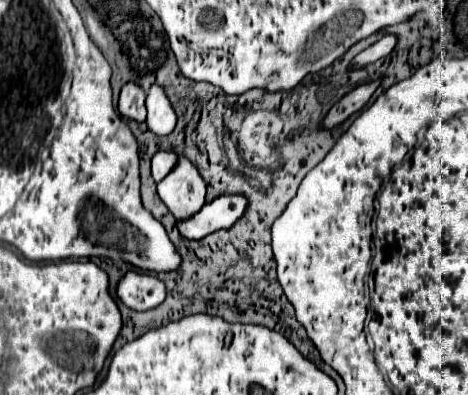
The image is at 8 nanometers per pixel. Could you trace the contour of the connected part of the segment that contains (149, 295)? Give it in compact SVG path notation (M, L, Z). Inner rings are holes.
M126 271L118 281L116 293L120 301L134 311L148 311L166 299L166 287L156 275Z

